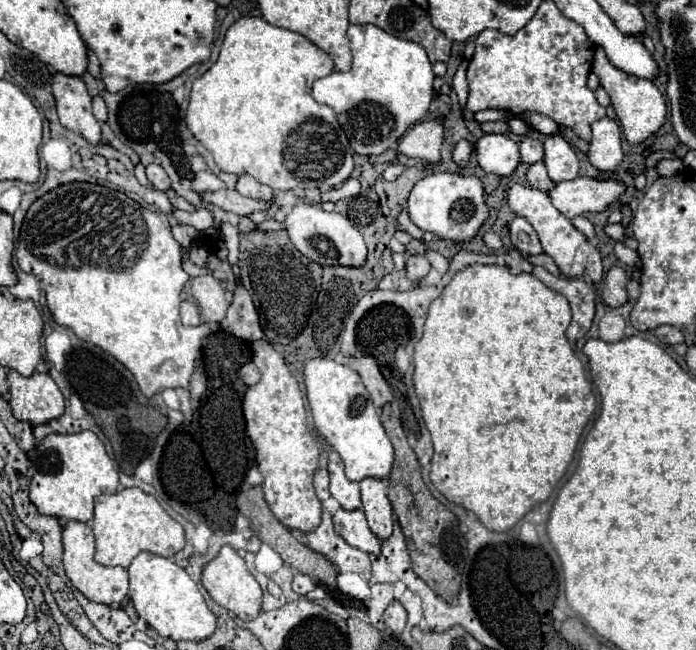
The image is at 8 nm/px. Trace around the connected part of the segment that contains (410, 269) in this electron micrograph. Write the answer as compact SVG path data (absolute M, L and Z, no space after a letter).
M412 254L412 256L408 256L406 258L406 276L412 280L412 282L422 282L424 278L426 278L426 274L430 272L430 262L428 262L428 258L424 258L424 256L416 256L416 254Z

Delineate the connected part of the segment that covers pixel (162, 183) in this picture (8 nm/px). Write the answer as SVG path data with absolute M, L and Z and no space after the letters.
M148 164L146 166L146 176L148 176L152 188L156 188L156 190L166 190L170 186L170 178L160 164Z

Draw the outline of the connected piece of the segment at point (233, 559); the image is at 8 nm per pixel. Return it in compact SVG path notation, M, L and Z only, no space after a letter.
M224 546L220 550L220 554L206 564L204 572L202 572L202 584L208 590L210 598L220 604L222 608L230 610L232 614L236 614L240 620L248 622L254 620L260 614L260 606L262 606L262 588L256 582L256 578L250 574L250 570L246 568L246 562L238 556L238 552L230 546Z

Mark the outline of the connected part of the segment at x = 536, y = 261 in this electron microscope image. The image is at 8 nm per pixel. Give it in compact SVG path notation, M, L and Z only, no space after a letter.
M538 254L538 256L528 256L528 260L530 260L530 264L534 264L534 266L544 266L550 274L554 274L554 276L558 276L560 274L560 270L558 270L558 266L554 264L554 260L548 256L548 254Z

